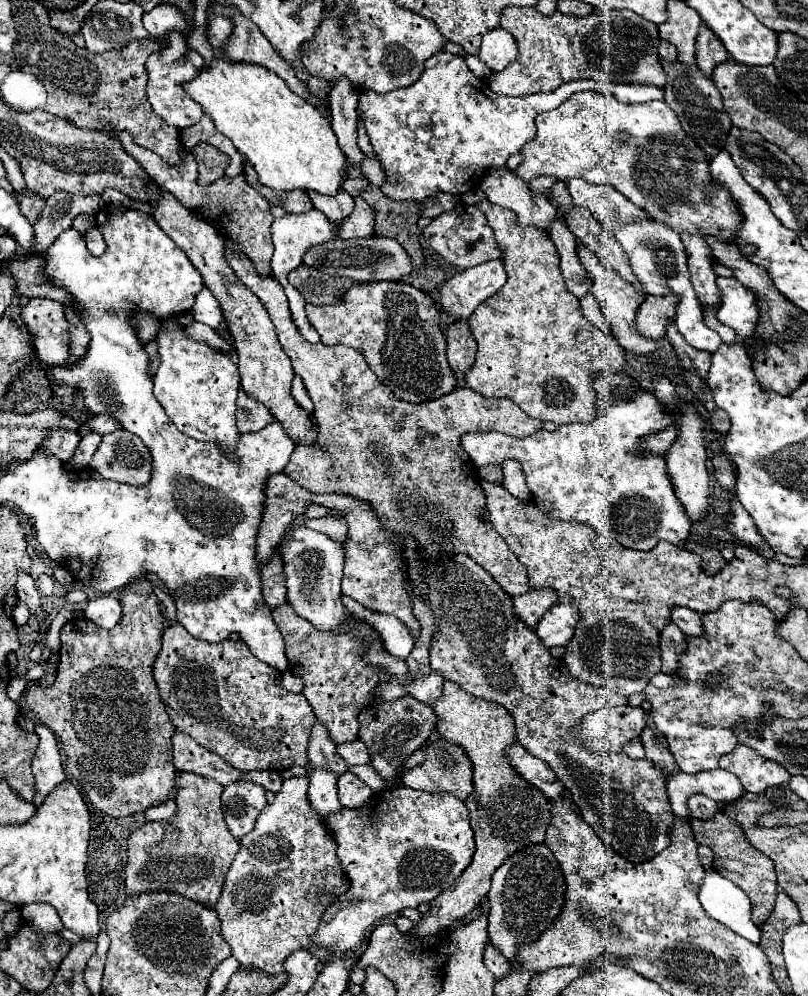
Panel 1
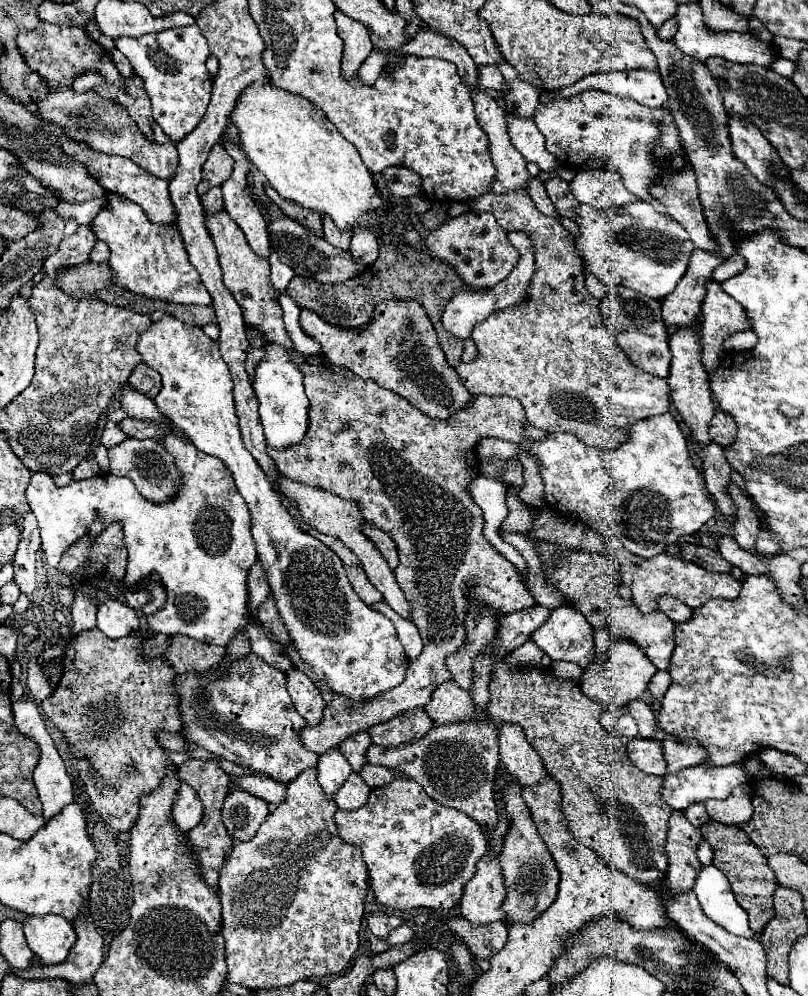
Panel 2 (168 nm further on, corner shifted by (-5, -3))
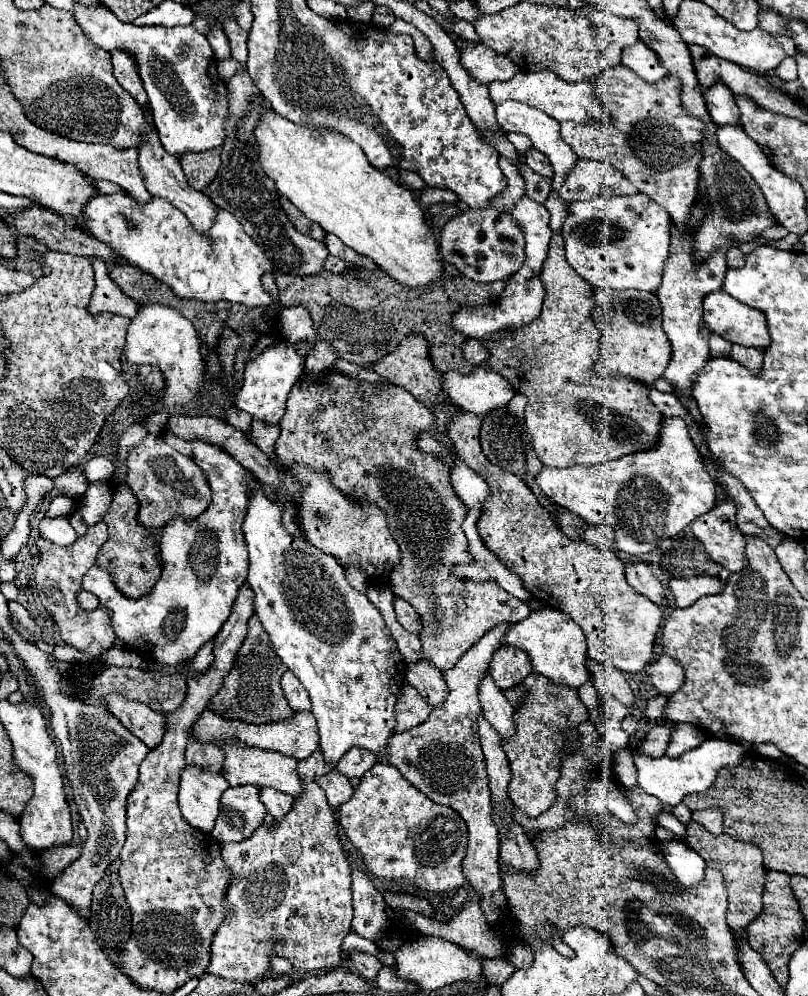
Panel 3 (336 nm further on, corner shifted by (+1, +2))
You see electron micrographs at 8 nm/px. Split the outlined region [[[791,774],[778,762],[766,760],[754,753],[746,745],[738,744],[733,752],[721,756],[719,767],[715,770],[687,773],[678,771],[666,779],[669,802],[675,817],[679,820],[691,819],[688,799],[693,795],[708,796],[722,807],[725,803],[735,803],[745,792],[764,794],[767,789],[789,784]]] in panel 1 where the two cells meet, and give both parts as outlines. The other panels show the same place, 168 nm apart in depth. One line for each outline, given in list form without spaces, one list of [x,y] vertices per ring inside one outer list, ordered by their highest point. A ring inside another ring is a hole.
[[[740,744],[733,752],[721,756],[719,768],[738,776],[745,792],[751,794],[764,794],[769,788],[787,785],[791,777],[778,762],[766,760]]]
[[[722,768],[715,770],[702,771],[696,773],[687,773],[678,771],[666,779],[666,788],[669,802],[675,817],[679,820],[689,821],[691,819],[690,809],[688,808],[688,799],[693,795],[708,796],[722,807],[725,803],[735,803],[745,793],[742,782],[738,776]]]

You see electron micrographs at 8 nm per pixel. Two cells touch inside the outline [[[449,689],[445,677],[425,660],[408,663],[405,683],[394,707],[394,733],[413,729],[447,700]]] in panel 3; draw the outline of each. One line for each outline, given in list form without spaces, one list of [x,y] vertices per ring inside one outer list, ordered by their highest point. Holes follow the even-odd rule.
[[[418,659],[414,663],[408,663],[405,682],[414,686],[421,698],[432,708],[441,706],[449,695],[443,673],[425,660]]]
[[[405,682],[394,707],[394,733],[405,732],[425,723],[431,711],[433,708],[421,698],[416,688]]]

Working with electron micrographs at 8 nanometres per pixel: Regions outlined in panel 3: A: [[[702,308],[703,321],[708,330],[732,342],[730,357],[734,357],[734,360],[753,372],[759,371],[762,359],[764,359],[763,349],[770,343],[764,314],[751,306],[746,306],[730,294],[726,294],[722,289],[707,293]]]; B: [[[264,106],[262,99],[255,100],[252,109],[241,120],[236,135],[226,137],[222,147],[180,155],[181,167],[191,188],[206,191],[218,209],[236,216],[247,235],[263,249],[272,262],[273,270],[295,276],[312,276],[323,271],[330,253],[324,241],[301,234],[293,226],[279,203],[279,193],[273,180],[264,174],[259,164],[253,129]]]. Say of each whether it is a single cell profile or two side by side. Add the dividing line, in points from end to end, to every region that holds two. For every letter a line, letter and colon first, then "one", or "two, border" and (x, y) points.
A: two, border (732, 344), (739, 343), (762, 349)
B: two, border (222, 147), (219, 169), (205, 188), (206, 190)

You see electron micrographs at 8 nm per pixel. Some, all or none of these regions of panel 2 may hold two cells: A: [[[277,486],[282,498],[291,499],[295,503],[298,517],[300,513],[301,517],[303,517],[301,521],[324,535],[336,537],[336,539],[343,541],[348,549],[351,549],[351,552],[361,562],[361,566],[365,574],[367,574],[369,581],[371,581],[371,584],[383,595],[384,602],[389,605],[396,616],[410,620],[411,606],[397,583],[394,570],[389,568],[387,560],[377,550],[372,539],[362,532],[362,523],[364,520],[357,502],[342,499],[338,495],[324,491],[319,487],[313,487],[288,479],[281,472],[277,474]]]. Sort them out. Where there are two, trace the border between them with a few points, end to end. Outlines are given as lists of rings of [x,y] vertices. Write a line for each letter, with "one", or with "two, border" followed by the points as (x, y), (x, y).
A: one

